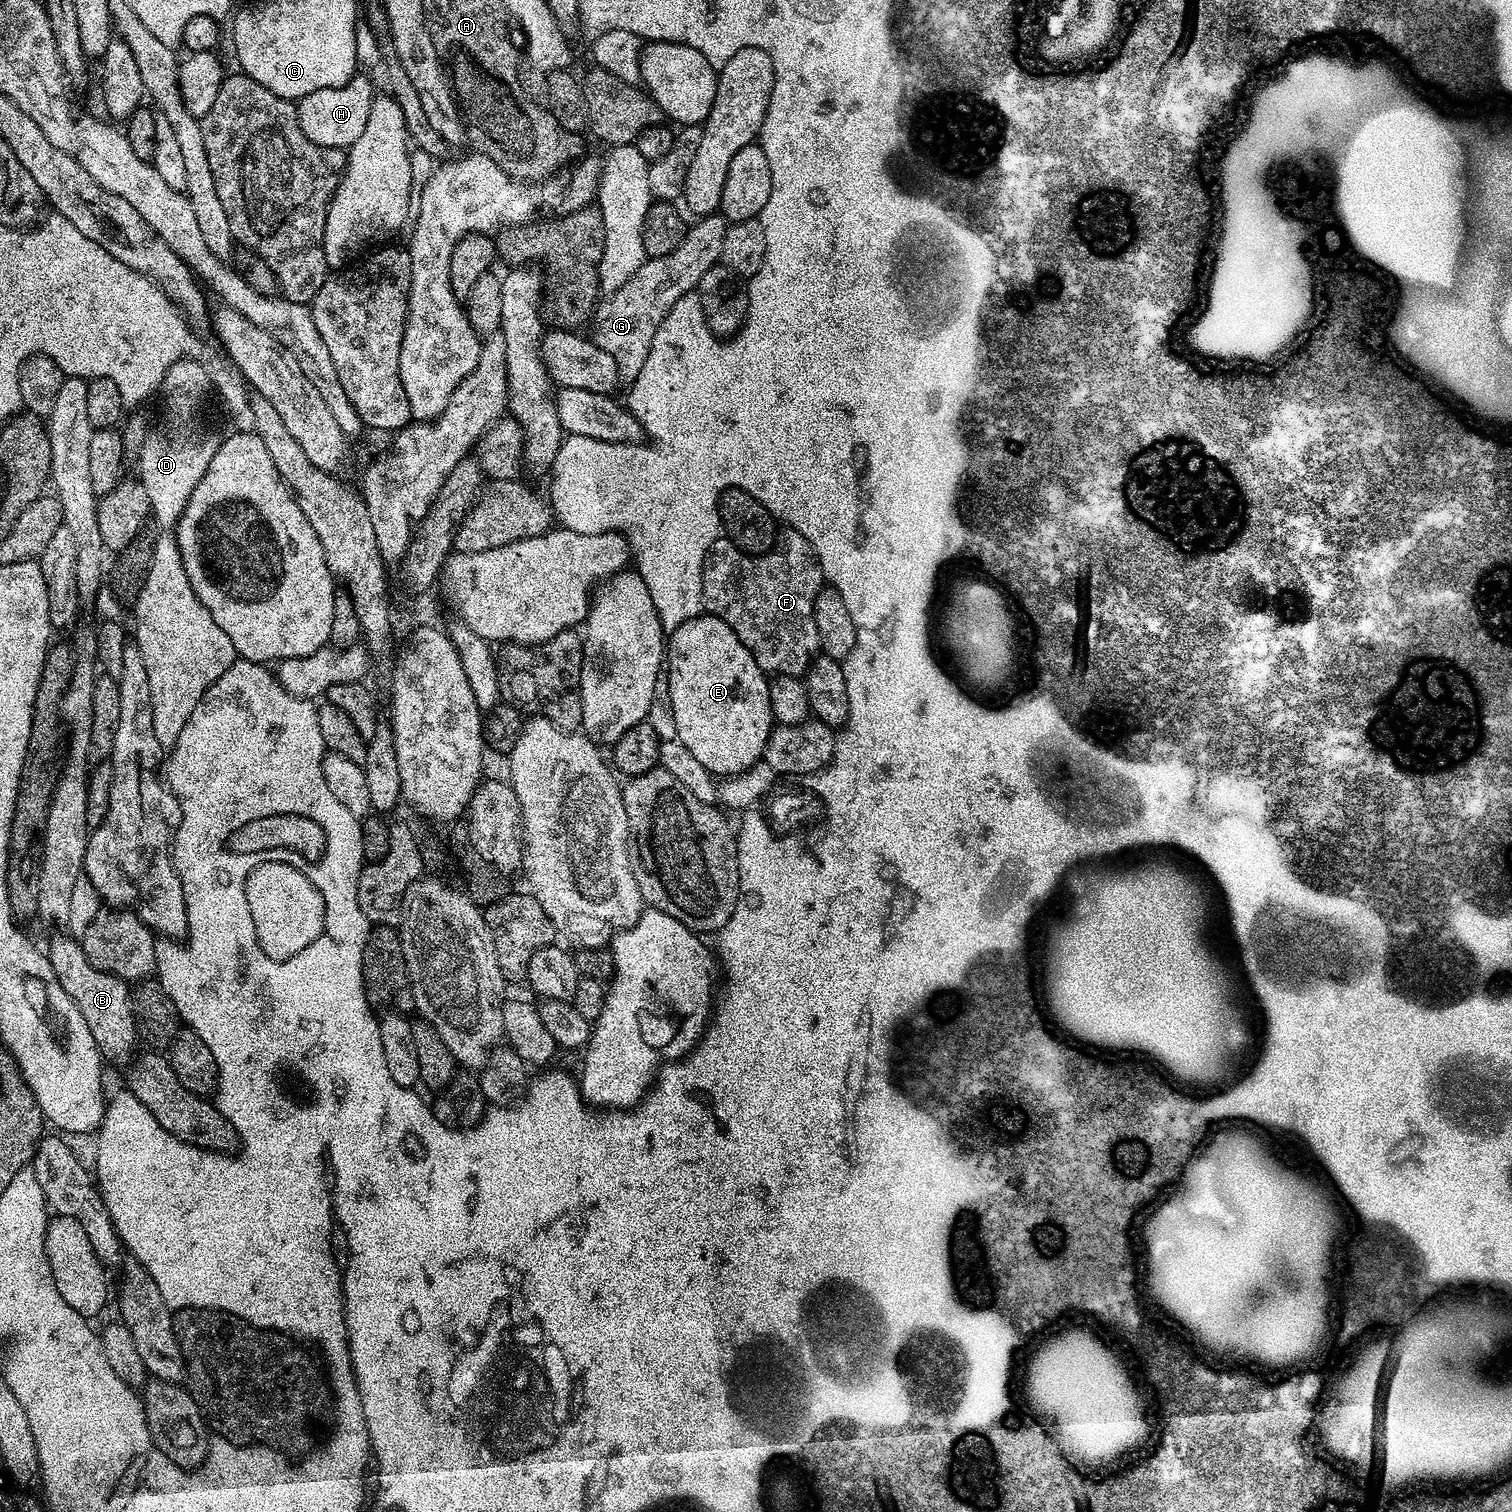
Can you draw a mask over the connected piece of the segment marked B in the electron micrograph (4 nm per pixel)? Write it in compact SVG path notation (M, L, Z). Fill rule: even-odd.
M68 934L54 937L52 945L47 945L46 955L50 966L54 966L58 982L62 982L62 990L74 998L74 1006L78 1006L82 1018L86 1018L86 1026L90 1026L90 1034L94 1034L94 1042L100 1047L101 1057L105 1061L113 1060L116 1064L127 1065L133 1059L138 1045L129 981L95 969L83 953L81 941Z

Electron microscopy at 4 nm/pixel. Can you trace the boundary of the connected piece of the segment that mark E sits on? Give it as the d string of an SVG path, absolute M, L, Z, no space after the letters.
M701 614L682 622L682 626L671 629L666 640L666 675L670 706L674 710L676 739L706 766L713 777L727 778L747 772L755 764L761 763L768 735L773 730L774 721L770 710L768 690L769 677L755 661L754 654L738 642L738 634L722 622L722 618L711 614Z

